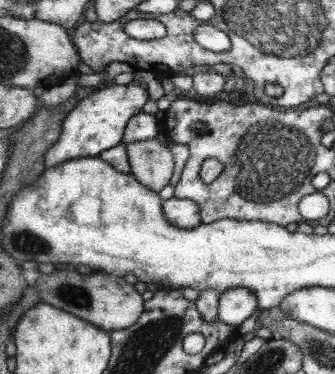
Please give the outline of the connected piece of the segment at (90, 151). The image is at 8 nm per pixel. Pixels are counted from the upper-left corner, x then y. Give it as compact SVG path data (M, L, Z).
M108 82L105 88L88 95L80 95L76 108L64 120L60 138L52 149L45 153L46 168L77 158L98 157L105 150L121 145L125 126L132 116L146 110L146 102L150 102L146 88L134 82L132 84Z

